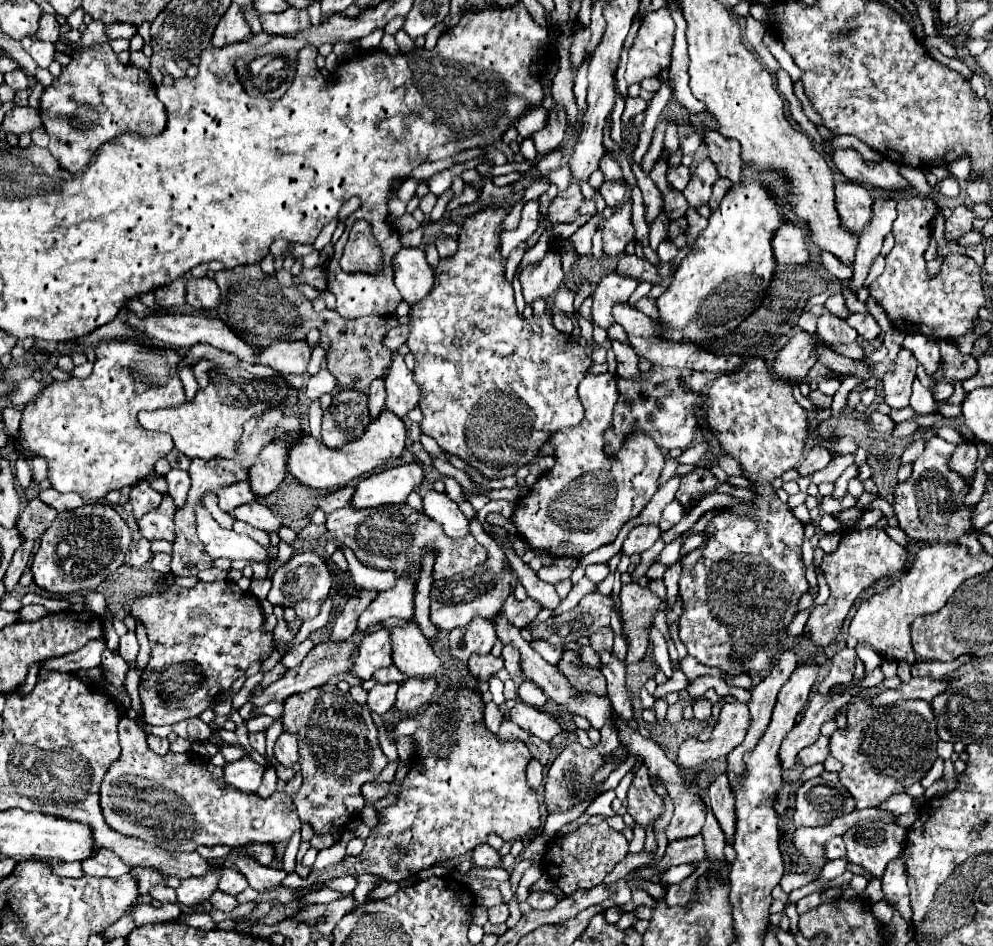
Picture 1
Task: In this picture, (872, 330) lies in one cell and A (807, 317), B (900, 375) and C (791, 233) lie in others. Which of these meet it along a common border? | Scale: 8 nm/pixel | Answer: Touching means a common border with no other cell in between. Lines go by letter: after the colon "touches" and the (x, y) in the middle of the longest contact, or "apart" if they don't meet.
A: apart
B: apart
C: apart

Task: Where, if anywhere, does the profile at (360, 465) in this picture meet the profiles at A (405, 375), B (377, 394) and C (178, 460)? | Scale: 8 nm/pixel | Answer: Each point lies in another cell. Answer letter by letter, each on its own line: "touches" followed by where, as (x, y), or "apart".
A: touches (393, 412)
B: touches (379, 413)
C: apart

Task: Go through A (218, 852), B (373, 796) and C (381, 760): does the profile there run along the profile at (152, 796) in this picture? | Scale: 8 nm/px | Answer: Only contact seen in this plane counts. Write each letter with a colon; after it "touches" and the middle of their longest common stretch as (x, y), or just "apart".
A: touches (213, 845)
B: apart
C: touches (296, 810)

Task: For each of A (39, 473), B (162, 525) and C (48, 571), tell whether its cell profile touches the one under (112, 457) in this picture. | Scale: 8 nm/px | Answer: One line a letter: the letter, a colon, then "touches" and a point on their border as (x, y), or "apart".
A: touches (45, 462)
B: apart
C: touches (95, 503)

